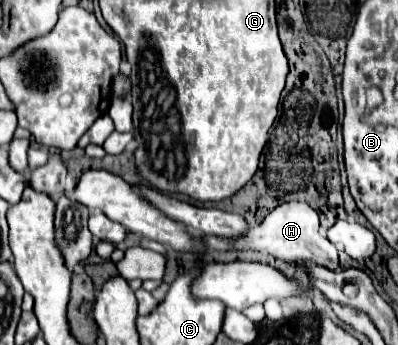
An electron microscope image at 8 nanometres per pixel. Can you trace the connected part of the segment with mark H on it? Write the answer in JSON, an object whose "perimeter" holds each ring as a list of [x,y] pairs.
{"perimeter":[[[297,200],[279,204],[273,212],[267,214],[263,224],[249,228],[249,232],[245,236],[241,236],[239,240],[229,242],[229,240],[223,240],[223,238],[205,236],[205,246],[209,246],[211,250],[229,250],[229,248],[257,250],[257,252],[267,252],[267,254],[283,258],[283,260],[291,260],[291,262],[299,262],[299,260],[315,262],[315,264],[321,264],[325,268],[331,268],[331,270],[335,270],[339,266],[337,248],[321,232],[317,212],[307,202],[297,202]]]}

